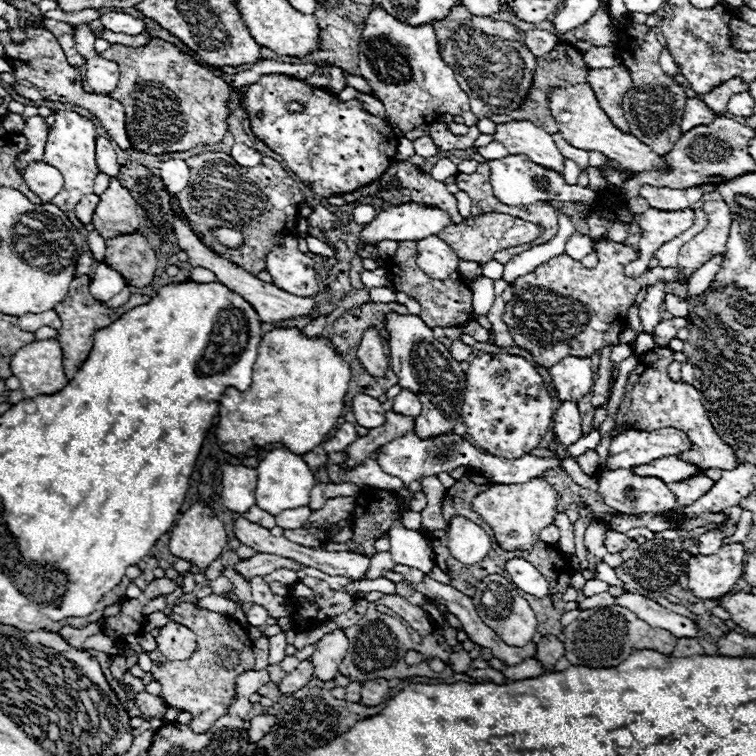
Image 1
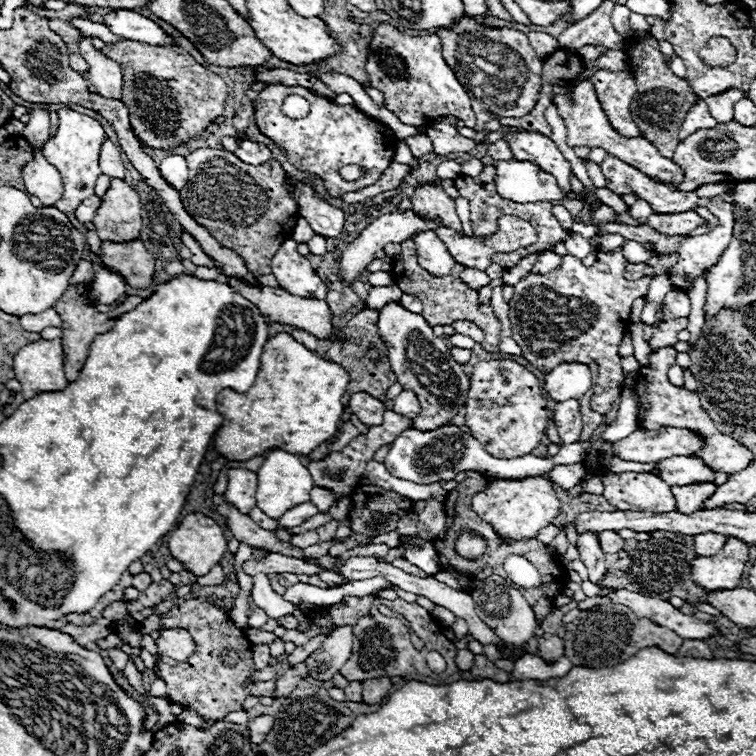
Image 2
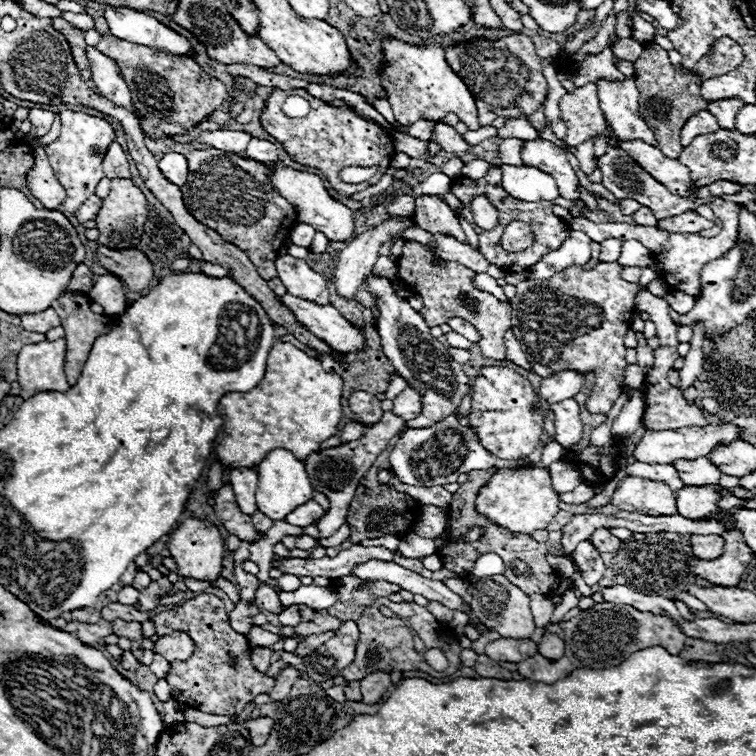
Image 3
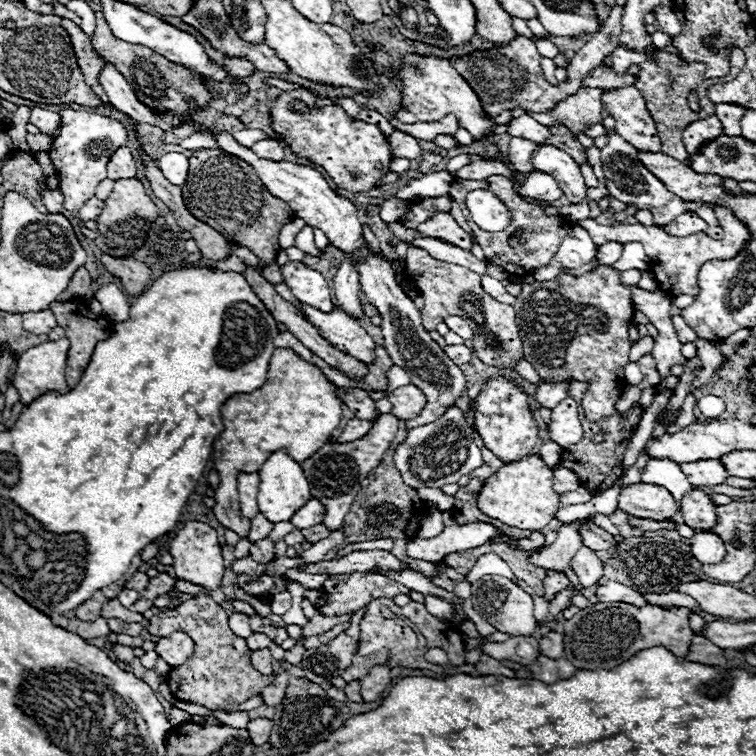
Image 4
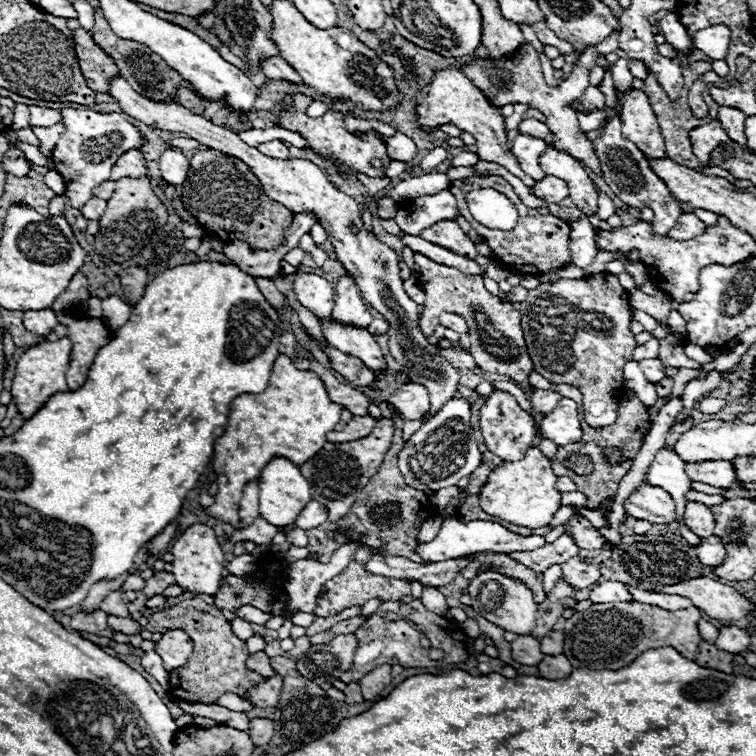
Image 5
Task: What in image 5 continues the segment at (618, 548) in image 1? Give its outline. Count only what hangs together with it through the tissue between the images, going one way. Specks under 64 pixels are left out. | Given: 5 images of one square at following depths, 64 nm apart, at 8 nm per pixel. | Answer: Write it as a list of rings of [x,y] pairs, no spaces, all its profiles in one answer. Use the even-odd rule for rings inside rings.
[[[572,516],[566,524],[564,524],[564,532],[568,532],[578,548],[586,548],[586,550],[598,550],[602,548],[606,542],[604,538],[598,534],[598,530],[582,516]]]

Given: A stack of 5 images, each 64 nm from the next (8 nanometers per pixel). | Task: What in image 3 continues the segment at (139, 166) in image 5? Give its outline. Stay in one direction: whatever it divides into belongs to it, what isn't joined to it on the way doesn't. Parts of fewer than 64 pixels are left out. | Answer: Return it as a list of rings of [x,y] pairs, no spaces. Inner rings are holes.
[[[114,142],[114,146],[110,146],[110,150],[106,152],[104,158],[104,174],[114,180],[114,178],[130,178],[130,160],[128,160],[128,152],[126,148],[122,148],[120,144]]]

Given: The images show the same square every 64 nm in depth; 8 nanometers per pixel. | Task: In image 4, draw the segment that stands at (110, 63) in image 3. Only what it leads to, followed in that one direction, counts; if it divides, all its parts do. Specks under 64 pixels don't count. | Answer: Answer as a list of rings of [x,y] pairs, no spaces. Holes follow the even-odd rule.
[[[108,64],[106,70],[100,74],[100,86],[106,92],[108,100],[112,106],[116,106],[120,112],[128,114],[130,118],[134,118],[138,124],[152,124],[158,126],[162,130],[172,130],[178,124],[192,124],[194,120],[190,116],[176,116],[176,114],[158,114],[154,110],[150,110],[146,104],[142,104],[134,90],[130,88],[130,84],[126,82],[126,78],[112,66]]]

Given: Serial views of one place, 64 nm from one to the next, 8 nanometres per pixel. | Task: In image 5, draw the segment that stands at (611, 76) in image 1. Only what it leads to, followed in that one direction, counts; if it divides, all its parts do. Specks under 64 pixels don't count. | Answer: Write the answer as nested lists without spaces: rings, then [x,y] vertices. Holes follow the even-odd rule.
[[[632,90],[622,100],[622,134],[630,138],[650,160],[668,158],[664,150],[664,138],[660,134],[658,118],[650,108],[648,96],[640,90]]]

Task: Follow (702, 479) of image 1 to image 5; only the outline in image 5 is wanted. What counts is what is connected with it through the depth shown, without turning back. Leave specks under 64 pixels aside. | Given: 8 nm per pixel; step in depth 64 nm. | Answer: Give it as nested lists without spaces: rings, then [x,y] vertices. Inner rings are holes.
[[[686,502],[686,514],[684,514],[684,524],[698,536],[698,538],[708,538],[714,530],[714,516],[710,508],[698,502]]]

